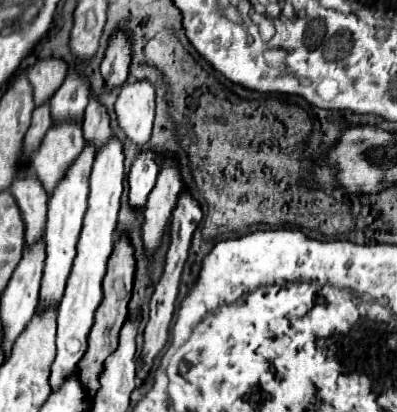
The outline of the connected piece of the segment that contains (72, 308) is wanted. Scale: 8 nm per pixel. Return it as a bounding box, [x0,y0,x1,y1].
[49,137,123,389]

